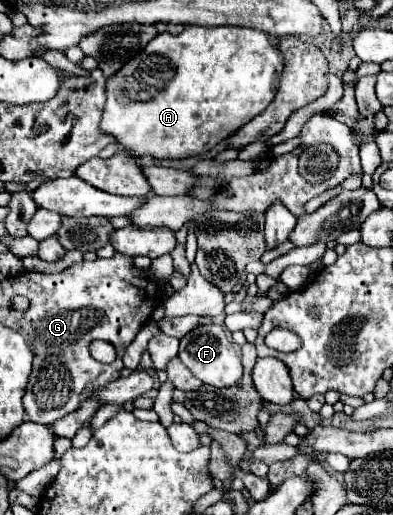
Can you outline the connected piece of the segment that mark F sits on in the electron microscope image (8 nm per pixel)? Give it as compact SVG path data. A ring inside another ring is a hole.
M200 323L196 329L186 333L180 339L180 361L202 381L214 387L230 387L236 385L242 377L242 363L234 349L234 343L228 341L224 327L216 323Z

